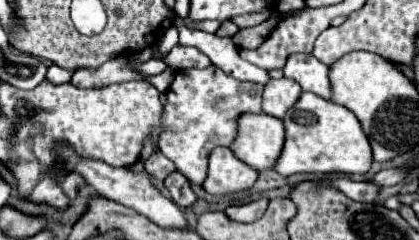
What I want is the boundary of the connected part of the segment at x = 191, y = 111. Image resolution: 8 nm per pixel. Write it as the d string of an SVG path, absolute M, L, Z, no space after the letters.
M216 66L178 70L174 82L166 90L166 106L162 112L162 138L158 138L160 152L170 158L178 172L190 182L202 184L208 170L208 154L214 146L230 146L234 142L238 116L262 112L262 84L240 82L228 74L220 74Z

